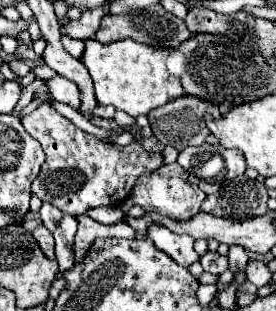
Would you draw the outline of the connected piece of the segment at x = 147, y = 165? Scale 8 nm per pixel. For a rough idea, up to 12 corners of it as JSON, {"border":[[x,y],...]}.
{"border":[[47,103],[21,123],[47,155],[33,193],[69,215],[121,205],[163,165]]}

